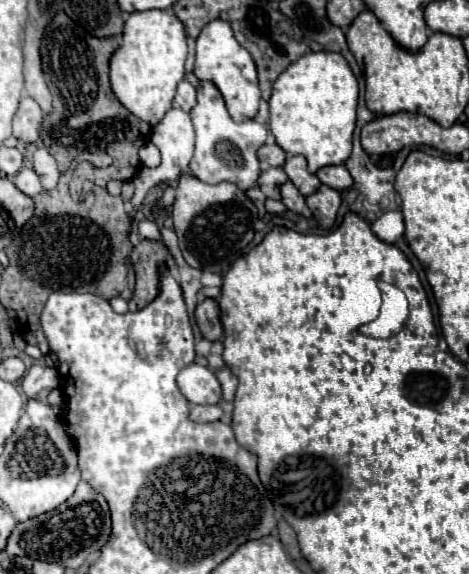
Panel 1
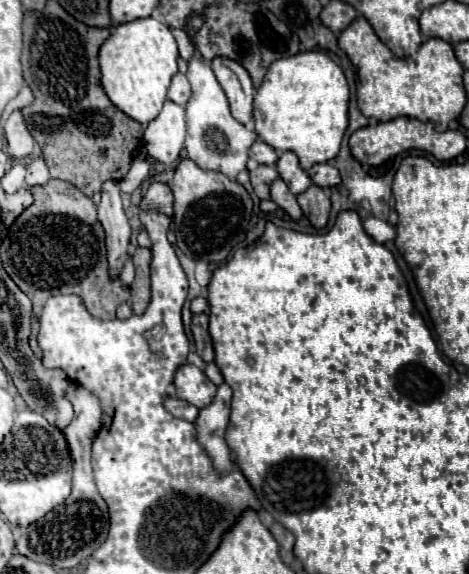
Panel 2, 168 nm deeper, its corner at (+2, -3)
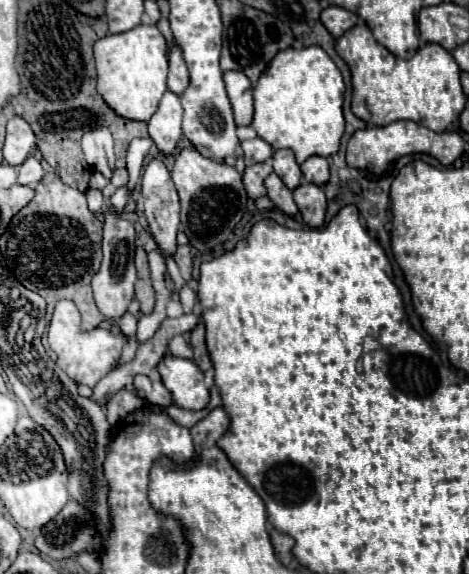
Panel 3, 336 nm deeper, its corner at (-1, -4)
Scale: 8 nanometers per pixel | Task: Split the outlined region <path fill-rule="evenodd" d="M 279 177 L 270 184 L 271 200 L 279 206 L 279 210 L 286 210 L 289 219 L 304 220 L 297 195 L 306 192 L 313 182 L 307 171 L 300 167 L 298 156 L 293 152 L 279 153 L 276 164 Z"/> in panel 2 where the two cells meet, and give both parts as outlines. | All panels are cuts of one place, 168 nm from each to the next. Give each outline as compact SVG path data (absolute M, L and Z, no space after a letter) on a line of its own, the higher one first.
M293 152L279 153L275 165L280 179L284 180L292 194L302 194L302 192L306 192L312 186L311 178L308 177L307 171L300 167L299 158Z
M278 177L277 180L272 181L270 184L271 200L279 206L279 210L286 210L286 216L289 219L301 221L304 220L302 209L300 208L297 200L297 195L292 194L284 180Z

